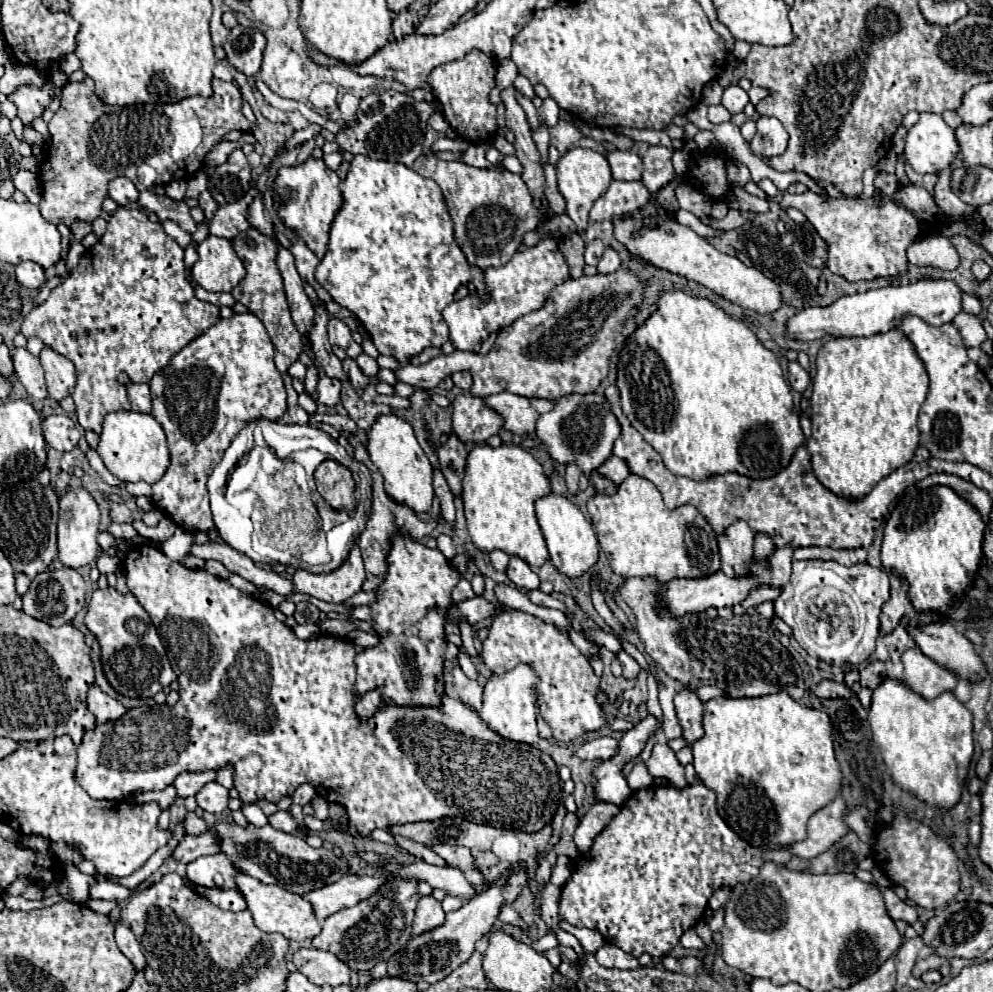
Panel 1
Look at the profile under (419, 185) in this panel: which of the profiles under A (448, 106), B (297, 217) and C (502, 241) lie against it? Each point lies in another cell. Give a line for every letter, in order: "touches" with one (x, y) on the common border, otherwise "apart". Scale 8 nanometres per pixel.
A: apart
B: touches (333, 220)
C: touches (446, 210)

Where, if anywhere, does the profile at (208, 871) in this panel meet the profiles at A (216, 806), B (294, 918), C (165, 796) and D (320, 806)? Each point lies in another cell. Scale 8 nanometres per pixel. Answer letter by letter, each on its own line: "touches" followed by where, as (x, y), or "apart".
A: apart
B: touches (233, 879)
C: apart
D: apart

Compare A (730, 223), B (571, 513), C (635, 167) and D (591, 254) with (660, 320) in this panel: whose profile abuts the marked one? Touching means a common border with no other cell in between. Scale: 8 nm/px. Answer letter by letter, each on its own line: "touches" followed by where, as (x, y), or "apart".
A: apart
B: apart
C: apart
D: apart

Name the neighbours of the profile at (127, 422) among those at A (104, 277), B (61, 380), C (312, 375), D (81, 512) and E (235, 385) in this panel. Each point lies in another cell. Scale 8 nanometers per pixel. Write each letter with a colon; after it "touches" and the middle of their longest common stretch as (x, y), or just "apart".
A: touches (110, 413)
B: apart
C: apart
D: apart
E: touches (167, 447)

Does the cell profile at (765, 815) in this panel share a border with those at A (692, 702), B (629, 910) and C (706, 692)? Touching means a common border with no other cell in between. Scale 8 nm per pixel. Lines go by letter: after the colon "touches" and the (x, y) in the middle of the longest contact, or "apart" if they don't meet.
A: touches (702, 725)
B: touches (725, 821)
C: touches (714, 697)

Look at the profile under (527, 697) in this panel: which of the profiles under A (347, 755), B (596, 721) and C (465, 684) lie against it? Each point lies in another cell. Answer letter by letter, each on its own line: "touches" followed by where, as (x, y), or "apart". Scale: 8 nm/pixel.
A: touches (502, 735)
B: touches (538, 680)
C: touches (482, 700)

